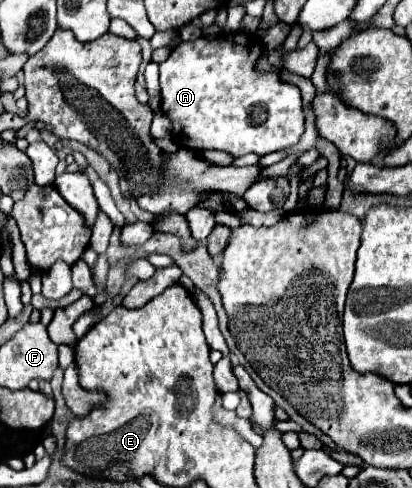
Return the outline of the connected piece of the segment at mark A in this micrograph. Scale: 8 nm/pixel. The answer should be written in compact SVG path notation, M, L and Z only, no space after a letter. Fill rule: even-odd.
M236 31L230 35L216 35L214 39L198 37L184 41L172 49L170 57L160 63L160 87L162 87L162 111L172 121L174 141L182 141L192 151L218 149L232 153L234 157L246 153L266 155L282 151L298 143L304 133L304 111L300 89L294 83L284 83L280 71L260 71L258 61L264 53L256 35Z

